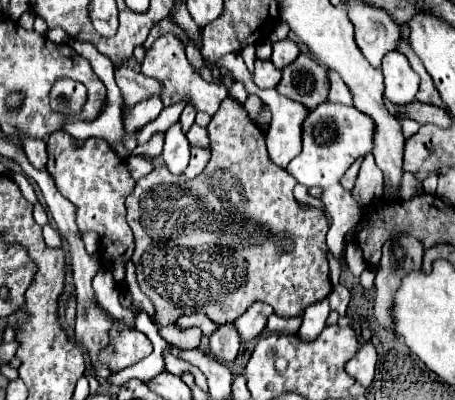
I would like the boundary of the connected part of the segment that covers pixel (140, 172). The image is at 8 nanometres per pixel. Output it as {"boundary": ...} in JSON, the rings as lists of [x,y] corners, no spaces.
{"boundary":[[[130,156],[130,158],[126,158],[126,166],[128,166],[130,176],[134,180],[140,180],[142,176],[146,176],[154,168],[152,162],[148,158],[142,158],[142,156]]]}

